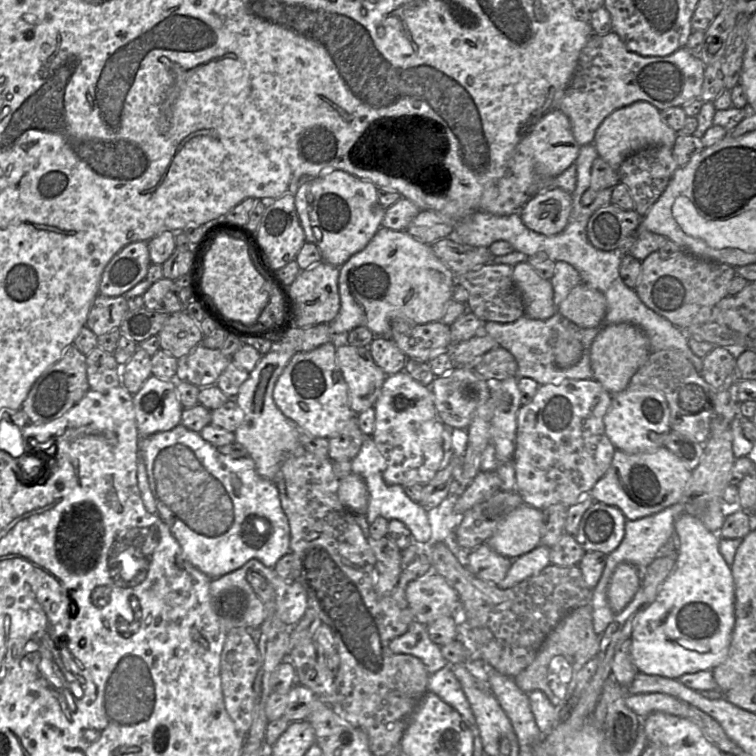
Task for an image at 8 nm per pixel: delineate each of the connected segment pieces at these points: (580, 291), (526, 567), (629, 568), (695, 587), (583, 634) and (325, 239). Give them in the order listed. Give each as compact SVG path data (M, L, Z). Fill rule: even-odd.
M584 283L576 285L558 306L558 312L579 328L598 327L606 310L603 293Z
M540 544L531 551L515 558L511 562L505 578L498 583L500 589L509 589L520 582L536 576L550 562L550 548Z
M628 563L615 568L607 589L607 598L612 611L620 613L633 599L641 582L641 572Z
M681 514L674 523L677 558L670 575L664 581L655 600L634 621L631 659L638 672L678 679L684 674L712 670L723 663L729 652L735 624L735 588L731 568L719 552L717 533L712 533L699 517Z
M584 605L570 611L544 640L533 662L514 678L525 693L542 691L555 707L561 707L571 698L579 671L600 650L600 636L593 629L592 607Z
M333 170L304 182L294 193L295 207L307 242L318 246L322 260L341 267L352 255L364 249L379 228L386 209L378 200L378 188L369 181L343 170Z

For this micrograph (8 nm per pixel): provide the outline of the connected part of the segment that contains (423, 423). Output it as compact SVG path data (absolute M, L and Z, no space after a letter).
M405 371L389 375L383 383L373 408L375 410L375 426L371 437L385 461L385 469L382 473L384 481L387 484L401 486L428 483L442 467L444 458L443 432L445 428L448 428L438 417L434 405L434 395L430 387L420 384Z

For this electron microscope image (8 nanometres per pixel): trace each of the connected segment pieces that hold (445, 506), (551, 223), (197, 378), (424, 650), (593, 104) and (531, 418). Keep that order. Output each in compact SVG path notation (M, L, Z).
M448 495L438 506L428 510L428 521L431 537L427 544L444 542L451 552L466 565L468 551L459 546L455 538L455 530L462 520L462 514L456 514L453 506L458 496Z
M550 187L531 198L522 207L519 214L529 229L552 236L565 229L571 211L571 194L563 189Z
M200 343L189 354L178 359L175 380L199 388L216 385L219 376L230 363L230 358L220 349L210 349Z
M416 621L409 625L404 634L393 639L389 647L396 654L410 654L419 658L430 675L448 663L441 653L441 647L430 639L427 625Z
M615 32L593 34L581 51L572 81L557 108L570 120L580 147L592 144L602 121L617 109L646 101L662 112L701 98L705 67L686 48L668 56L641 56L628 50Z
M566 379L559 384L538 388L532 401L522 405L517 414L516 446L513 464L516 491L525 504L543 510L550 505L570 507L589 495L593 486L606 474L616 448L605 433L604 417L613 396L595 379Z

